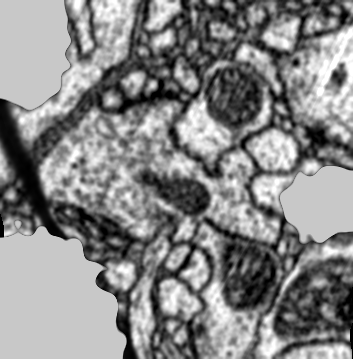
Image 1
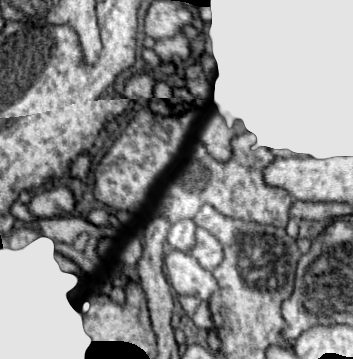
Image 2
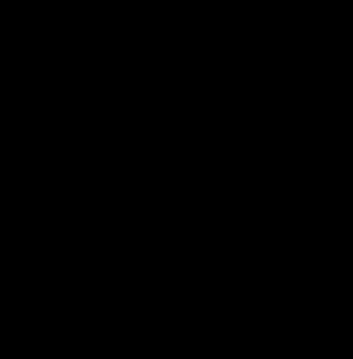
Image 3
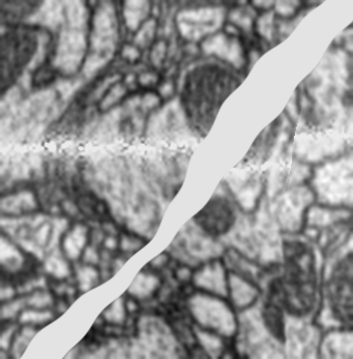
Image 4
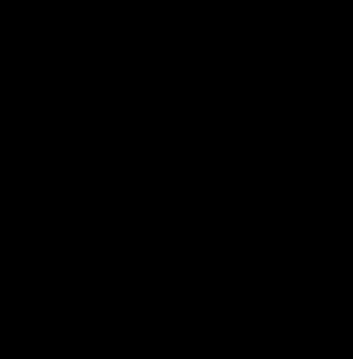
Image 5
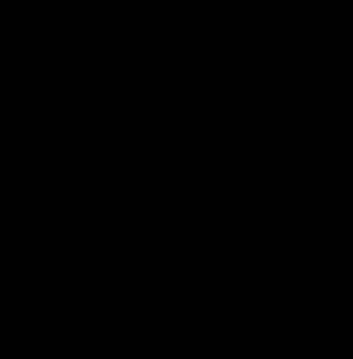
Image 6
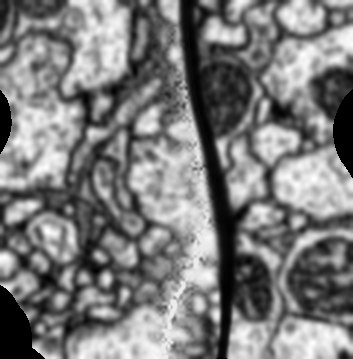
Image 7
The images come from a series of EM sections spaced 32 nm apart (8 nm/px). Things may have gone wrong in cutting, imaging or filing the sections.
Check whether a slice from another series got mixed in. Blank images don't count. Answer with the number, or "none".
none

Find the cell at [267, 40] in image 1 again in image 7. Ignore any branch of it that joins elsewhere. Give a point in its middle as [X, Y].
[302, 17]

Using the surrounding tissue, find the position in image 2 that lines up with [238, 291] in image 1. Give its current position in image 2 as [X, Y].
[253, 272]

